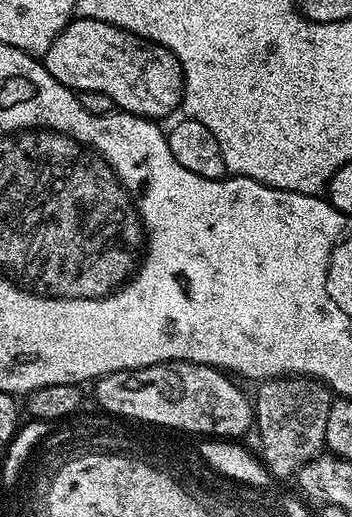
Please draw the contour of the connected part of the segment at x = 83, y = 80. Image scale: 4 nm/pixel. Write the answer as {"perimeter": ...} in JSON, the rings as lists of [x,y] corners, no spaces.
{"perimeter":[[[73,17],[68,27],[52,41],[48,51],[43,54],[42,61],[50,76],[54,76],[54,80],[58,80],[69,90],[103,92],[105,96],[110,96],[110,100],[114,100],[117,111],[136,114],[139,118],[164,120],[167,114],[178,110],[184,96],[184,73],[180,61],[168,49],[154,42],[146,42],[137,34],[131,34],[102,20]]]}

